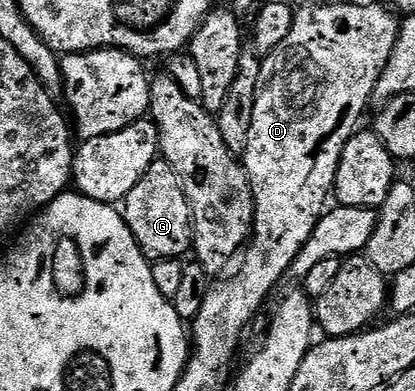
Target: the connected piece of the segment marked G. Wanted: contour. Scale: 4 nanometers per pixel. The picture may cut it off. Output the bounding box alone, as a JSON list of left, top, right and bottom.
[122,161,194,261]

